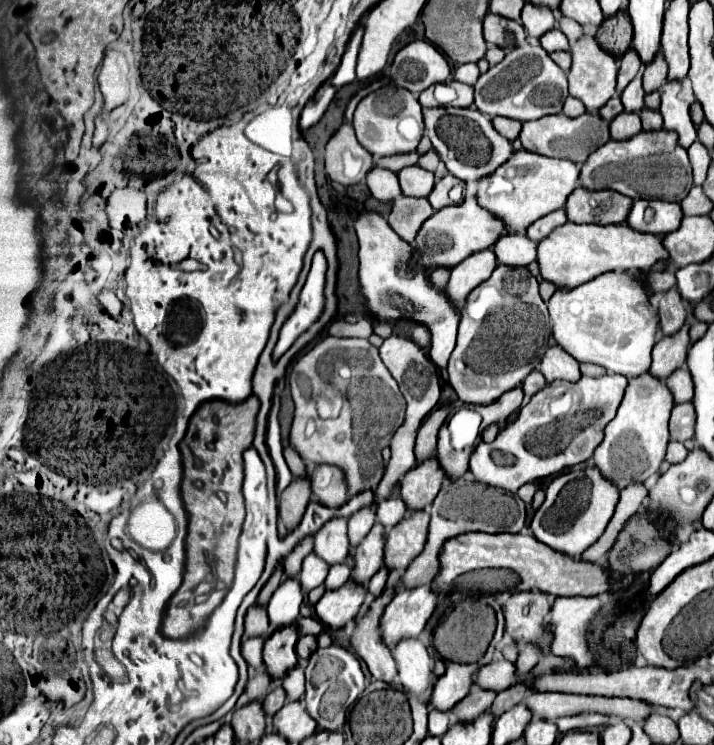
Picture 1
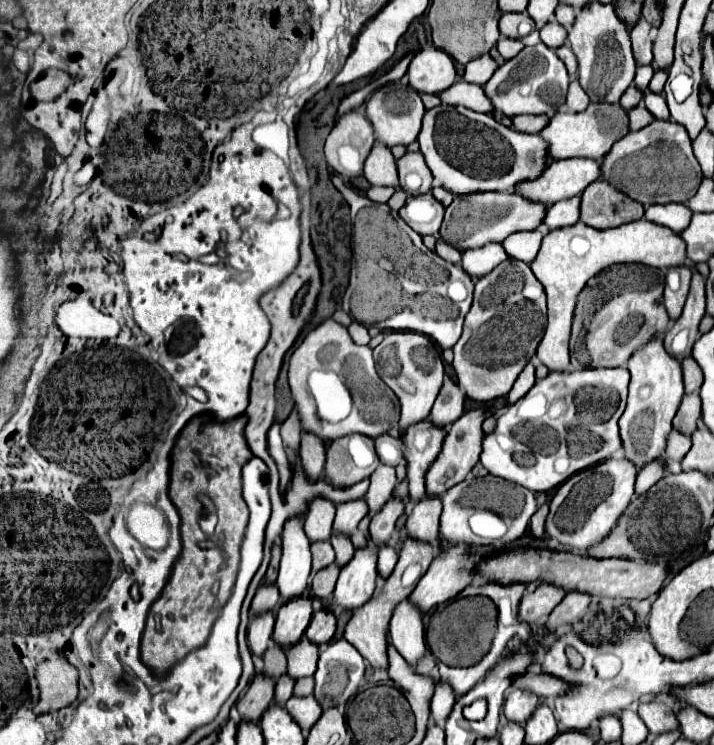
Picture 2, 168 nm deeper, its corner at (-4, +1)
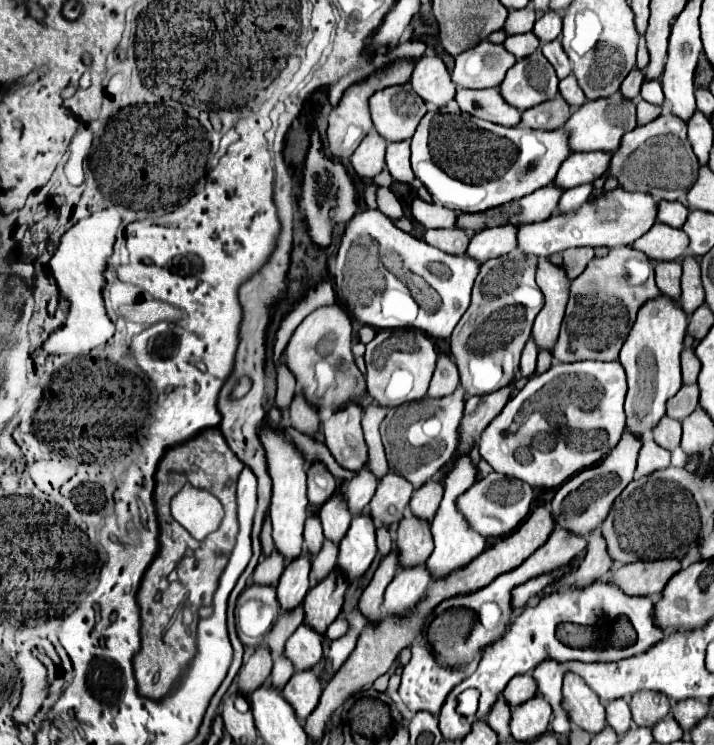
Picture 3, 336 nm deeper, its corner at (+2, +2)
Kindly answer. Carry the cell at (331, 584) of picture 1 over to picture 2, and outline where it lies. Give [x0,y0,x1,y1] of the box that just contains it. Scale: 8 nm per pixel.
[330,533,356,567]

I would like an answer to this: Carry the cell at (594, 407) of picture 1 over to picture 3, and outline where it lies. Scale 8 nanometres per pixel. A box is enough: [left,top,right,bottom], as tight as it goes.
[480,362,626,488]

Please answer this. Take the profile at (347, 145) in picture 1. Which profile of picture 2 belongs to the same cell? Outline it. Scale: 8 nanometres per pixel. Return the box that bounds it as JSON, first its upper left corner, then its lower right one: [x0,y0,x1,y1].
[324,107,374,177]

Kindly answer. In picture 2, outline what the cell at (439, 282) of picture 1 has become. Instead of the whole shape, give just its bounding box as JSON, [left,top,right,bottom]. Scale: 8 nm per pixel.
[436,241,460,263]

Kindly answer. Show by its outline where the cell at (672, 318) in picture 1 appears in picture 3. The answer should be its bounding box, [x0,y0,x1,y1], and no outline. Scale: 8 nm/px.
[654,260,682,302]

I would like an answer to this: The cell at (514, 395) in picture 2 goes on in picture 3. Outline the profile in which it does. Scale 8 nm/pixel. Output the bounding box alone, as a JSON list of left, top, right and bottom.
[520,338,538,378]

